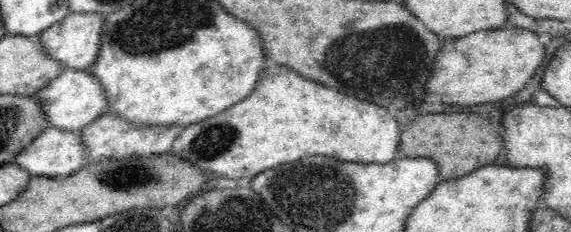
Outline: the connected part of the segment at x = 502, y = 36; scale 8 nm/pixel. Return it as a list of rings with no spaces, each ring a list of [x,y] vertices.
[[[506,24],[499,29],[474,32],[442,48],[428,88],[434,94],[442,94],[444,102],[460,106],[506,100],[518,94],[538,72],[545,59],[544,54],[546,45],[536,32],[530,30]]]

